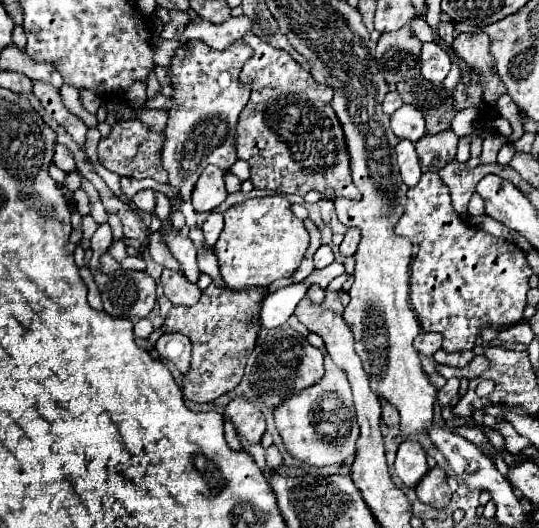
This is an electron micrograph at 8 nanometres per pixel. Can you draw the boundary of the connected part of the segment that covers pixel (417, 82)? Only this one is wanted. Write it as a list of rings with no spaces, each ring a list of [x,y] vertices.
[[[417,77],[397,83],[397,91],[401,93],[403,103],[411,103],[423,113],[427,121],[427,133],[439,133],[451,127],[455,117],[453,97],[445,91],[443,83],[431,85],[427,79]]]

